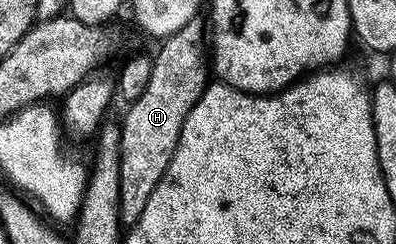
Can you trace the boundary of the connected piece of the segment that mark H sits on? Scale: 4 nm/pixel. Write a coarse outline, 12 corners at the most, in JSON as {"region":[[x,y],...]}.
{"region":[[207,25],[160,42],[120,118],[122,226],[143,215],[211,81]]}

